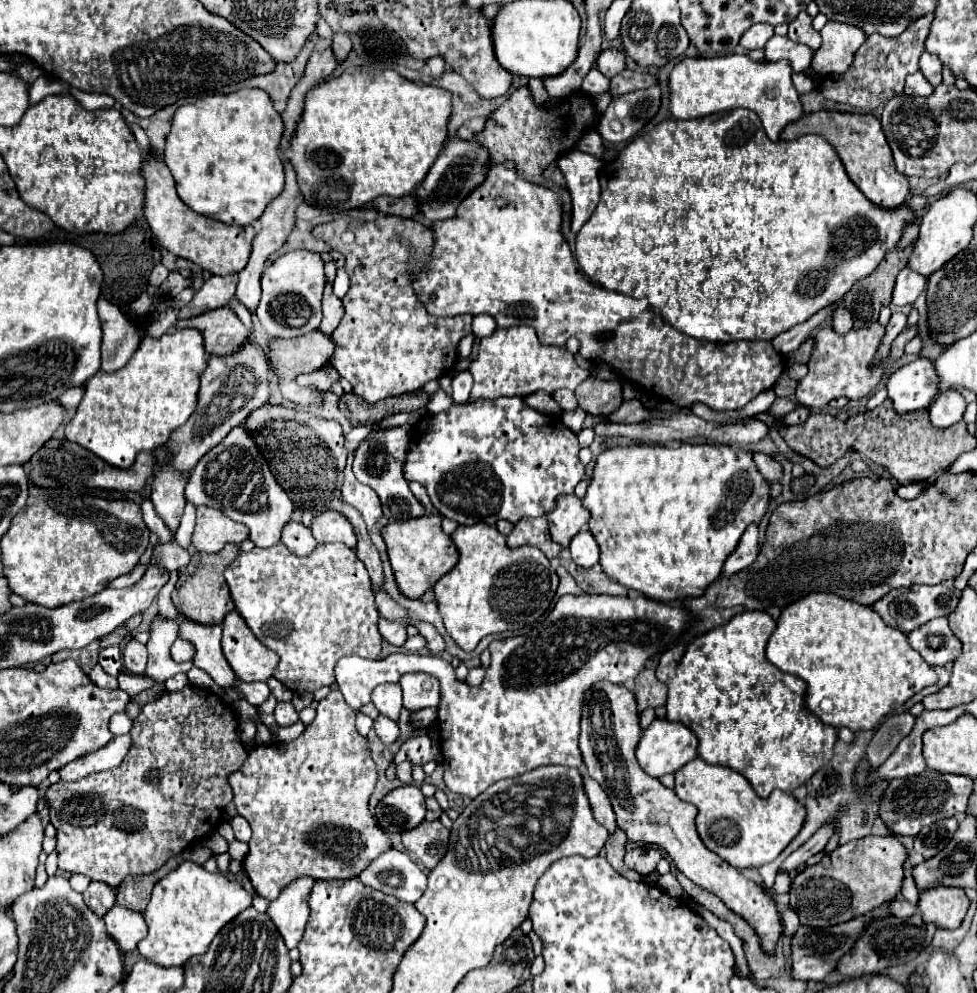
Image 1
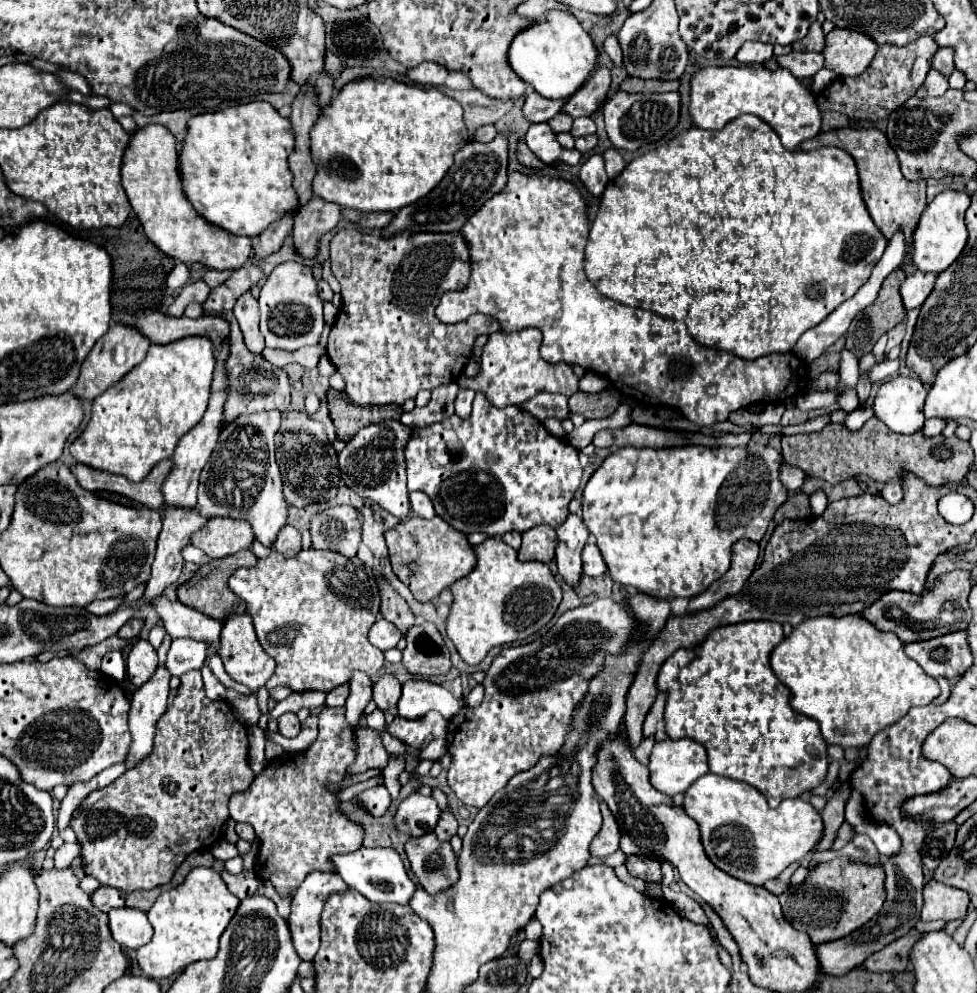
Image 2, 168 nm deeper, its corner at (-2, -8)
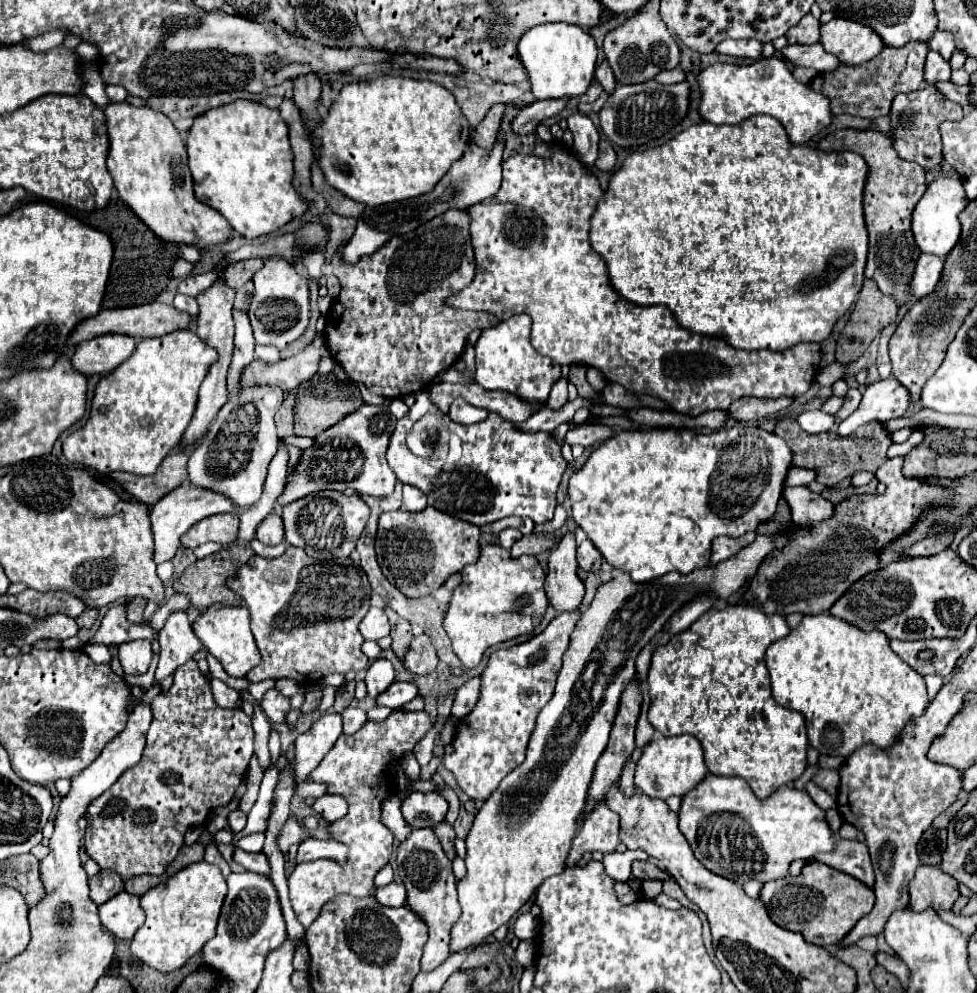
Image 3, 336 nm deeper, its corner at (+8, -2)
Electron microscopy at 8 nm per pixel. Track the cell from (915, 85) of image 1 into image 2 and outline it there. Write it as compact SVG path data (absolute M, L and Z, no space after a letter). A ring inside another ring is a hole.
M931 69L929 73L927 73L927 79L925 79L925 83L917 89L917 93L915 93L915 97L929 97L929 95L933 95L933 97L939 97L939 95L943 95L945 91L949 89L949 83L947 83L947 79L939 73L939 71L935 71L935 69Z

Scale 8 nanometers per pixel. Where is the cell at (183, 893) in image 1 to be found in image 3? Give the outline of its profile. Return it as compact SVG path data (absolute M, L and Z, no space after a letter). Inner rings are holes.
M207 861L191 863L189 867L177 871L177 875L169 877L167 883L149 889L141 897L141 907L145 909L147 919L131 941L133 959L161 973L183 967L195 953L203 949L209 939L215 937L215 927L225 895L225 877L217 865Z

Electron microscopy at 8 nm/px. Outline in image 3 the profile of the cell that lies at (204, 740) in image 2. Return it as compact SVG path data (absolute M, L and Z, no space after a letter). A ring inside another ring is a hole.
M193 659L175 671L171 689L161 691L153 699L151 711L153 721L147 731L147 745L141 761L127 769L85 813L89 821L85 829L85 849L89 857L95 859L101 869L113 869L123 879L143 873L163 875L183 847L187 829L205 823L213 807L227 805L233 799L253 755L251 717L243 711L221 709L213 699L209 679L199 671L197 661Z

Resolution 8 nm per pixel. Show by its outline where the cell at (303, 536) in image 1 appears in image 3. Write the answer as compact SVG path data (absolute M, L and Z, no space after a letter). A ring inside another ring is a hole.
M275 513L267 515L259 525L259 531L255 531L255 537L265 545L277 545L283 541L283 519Z

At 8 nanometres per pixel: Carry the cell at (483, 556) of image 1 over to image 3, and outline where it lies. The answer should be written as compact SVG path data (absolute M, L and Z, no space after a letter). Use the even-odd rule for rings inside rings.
M487 543L481 547L479 561L463 569L463 581L453 591L443 621L453 651L465 667L475 669L489 647L519 635L529 635L541 623L549 607L543 583L545 571L537 557L521 555L519 559L513 559L499 543Z

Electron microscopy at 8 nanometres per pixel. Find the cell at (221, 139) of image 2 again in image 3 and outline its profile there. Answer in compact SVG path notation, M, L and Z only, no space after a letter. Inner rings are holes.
M243 99L209 109L195 119L187 135L187 155L195 181L195 197L201 203L217 209L245 239L257 239L261 235L273 233L289 221L303 217L309 209L309 201L303 199L293 185L293 151L289 145L289 127L279 117L279 109L269 109L261 103Z

